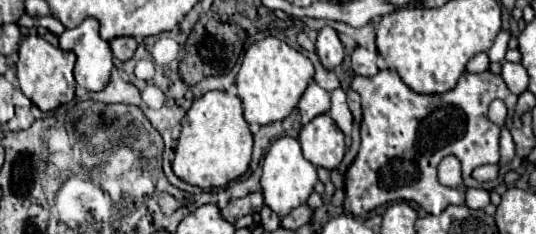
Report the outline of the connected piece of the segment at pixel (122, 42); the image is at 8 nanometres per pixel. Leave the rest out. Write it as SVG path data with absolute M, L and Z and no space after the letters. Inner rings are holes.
M114 38L112 42L110 42L110 48L112 48L112 52L114 52L114 56L118 58L118 60L130 60L132 56L134 56L134 52L136 52L136 46L138 46L138 42L134 40L134 38Z

